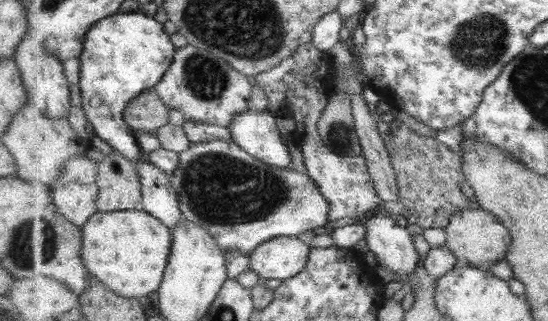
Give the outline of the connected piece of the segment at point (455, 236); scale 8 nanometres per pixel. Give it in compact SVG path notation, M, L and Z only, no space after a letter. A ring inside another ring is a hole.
M469 209L456 212L451 219L447 231L447 246L456 255L459 262L468 263L475 267L496 263L506 260L508 247L512 245L511 230L496 217L496 214L482 209Z

